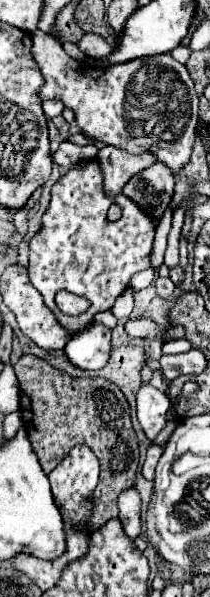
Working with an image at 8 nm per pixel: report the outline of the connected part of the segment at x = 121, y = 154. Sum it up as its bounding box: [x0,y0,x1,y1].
[95,146,155,196]

